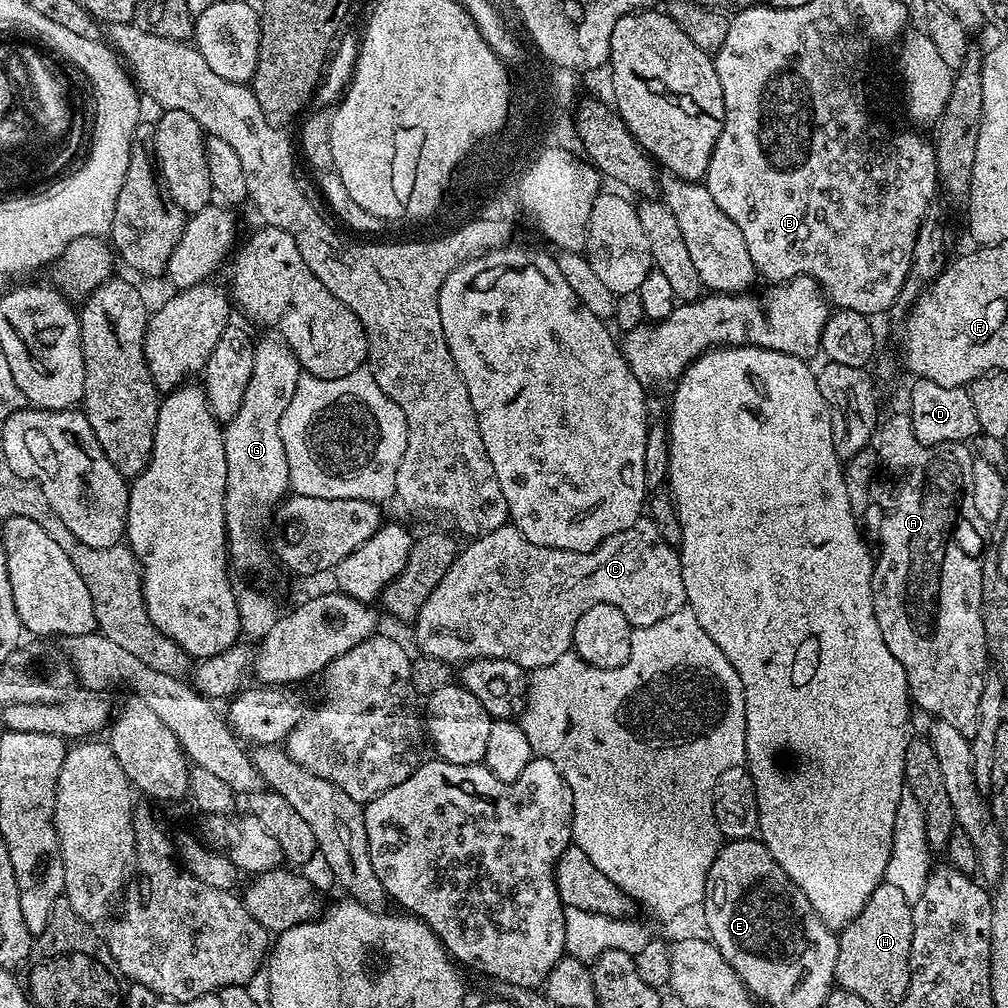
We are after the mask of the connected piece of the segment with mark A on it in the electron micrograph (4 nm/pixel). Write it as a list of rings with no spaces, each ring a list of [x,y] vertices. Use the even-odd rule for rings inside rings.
[[[907,414],[890,417],[888,425],[886,425],[885,428],[883,425],[883,427],[879,429],[878,451],[880,453],[880,467],[878,469],[878,483],[874,488],[874,504],[877,509],[880,507],[881,510],[884,511],[884,517],[880,520],[880,552],[878,548],[878,555],[875,557],[874,567],[872,569],[872,601],[874,602],[874,618],[878,618],[878,630],[882,630],[882,639],[886,642],[886,646],[890,646],[890,654],[894,654],[894,658],[898,658],[898,662],[902,662],[902,670],[906,670],[906,682],[908,683],[908,695],[911,703],[915,706],[921,707],[924,711],[928,711],[935,719],[950,722],[950,726],[954,726],[958,729],[958,734],[971,738],[978,730],[978,702],[982,698],[984,678],[990,668],[988,643],[986,642],[986,634],[984,633],[984,577],[986,575],[986,567],[984,568],[983,560],[984,547],[986,547],[987,544],[989,547],[990,544],[990,526],[985,520],[978,518],[978,509],[974,506],[974,478],[972,477],[972,461],[974,456],[970,451],[969,445],[964,442],[959,444],[923,444],[922,442],[918,442],[918,438],[912,429],[912,417]]]

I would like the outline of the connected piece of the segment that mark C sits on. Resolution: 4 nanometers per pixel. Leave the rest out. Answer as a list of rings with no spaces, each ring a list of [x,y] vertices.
[[[651,518],[636,520],[634,526],[622,530],[610,538],[606,538],[593,552],[571,552],[570,550],[538,546],[526,539],[516,529],[515,524],[511,522],[503,524],[498,530],[488,532],[484,536],[477,536],[471,542],[465,544],[468,545],[461,552],[459,549],[458,555],[452,561],[450,570],[446,570],[442,582],[438,582],[438,586],[432,591],[430,598],[426,598],[426,602],[420,607],[420,613],[416,615],[414,621],[416,644],[420,647],[421,654],[429,656],[432,660],[441,660],[444,664],[460,666],[472,660],[509,659],[510,662],[517,663],[522,668],[535,670],[558,662],[558,658],[562,658],[562,654],[569,652],[572,647],[574,626],[578,626],[578,618],[582,618],[582,614],[586,614],[586,610],[590,610],[590,606],[598,606],[599,604],[618,606],[618,610],[622,610],[622,614],[626,614],[626,618],[632,623],[633,629],[639,630],[654,626],[654,622],[662,622],[662,618],[672,616],[674,610],[683,608],[686,604],[686,586],[682,586],[682,566],[680,565],[679,551],[666,542],[666,538],[658,530],[658,526],[654,524]]]

